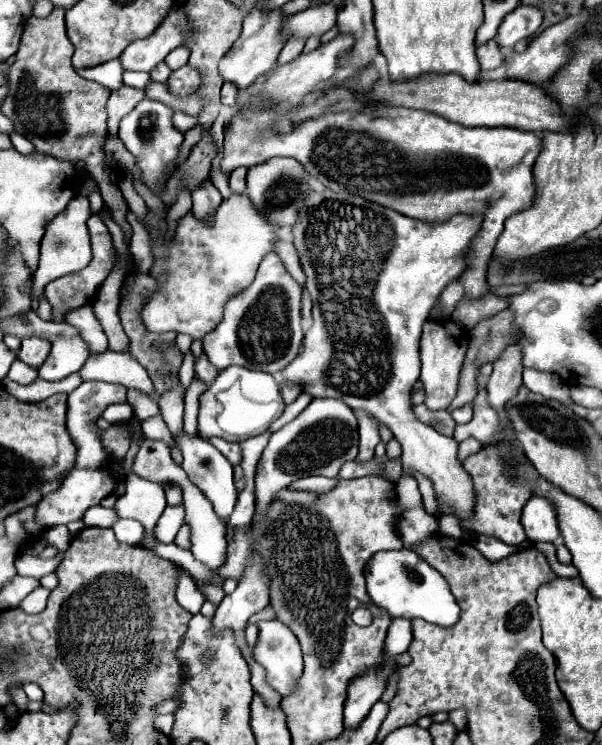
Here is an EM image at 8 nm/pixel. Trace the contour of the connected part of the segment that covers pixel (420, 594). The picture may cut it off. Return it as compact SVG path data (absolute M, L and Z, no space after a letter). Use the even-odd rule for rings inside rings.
M410 549L376 553L366 565L366 585L372 601L386 609L392 617L418 617L440 627L452 627L460 619L460 607L452 597L444 577Z

